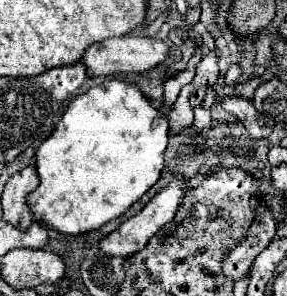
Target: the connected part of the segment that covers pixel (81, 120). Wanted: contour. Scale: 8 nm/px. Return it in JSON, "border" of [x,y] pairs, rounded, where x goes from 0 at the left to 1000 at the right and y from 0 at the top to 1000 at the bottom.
{"border":[[[373,267],[317,294],[240,348],[192,443],[122,510],[136,625],[87,672],[115,740],[247,801],[338,780],[429,726],[547,618],[582,470],[582,395],[526,355],[477,287]]]}

